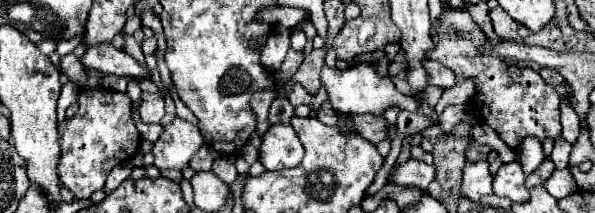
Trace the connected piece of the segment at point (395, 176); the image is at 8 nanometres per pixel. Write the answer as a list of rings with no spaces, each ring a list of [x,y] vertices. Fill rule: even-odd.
[[[408,160],[400,166],[396,166],[388,176],[390,184],[412,186],[412,188],[420,188],[420,190],[426,190],[432,180],[434,180],[434,166],[422,164],[418,160]]]

